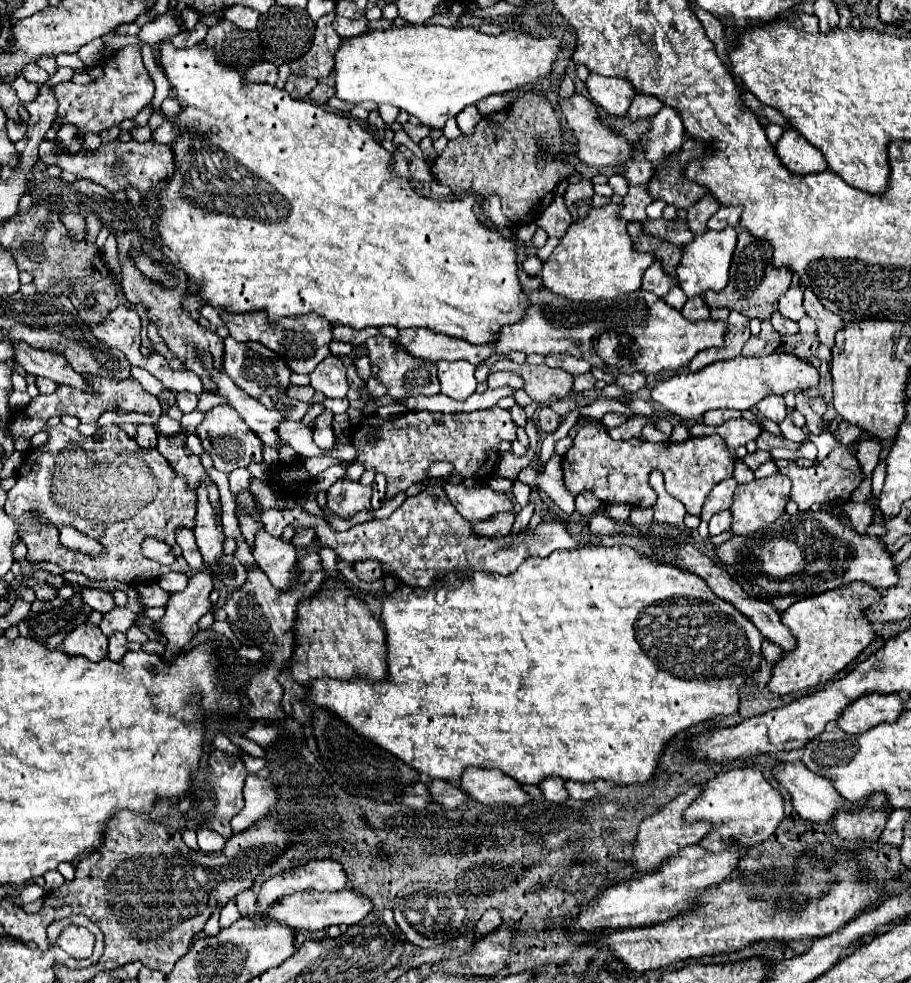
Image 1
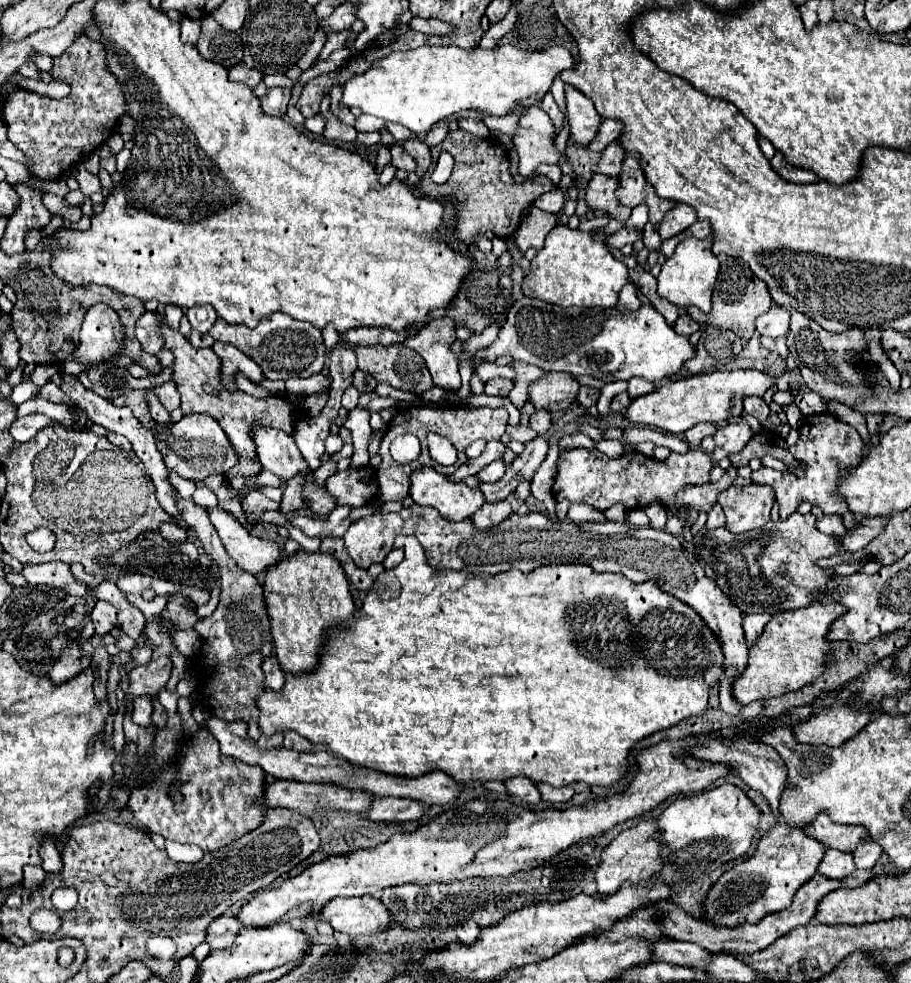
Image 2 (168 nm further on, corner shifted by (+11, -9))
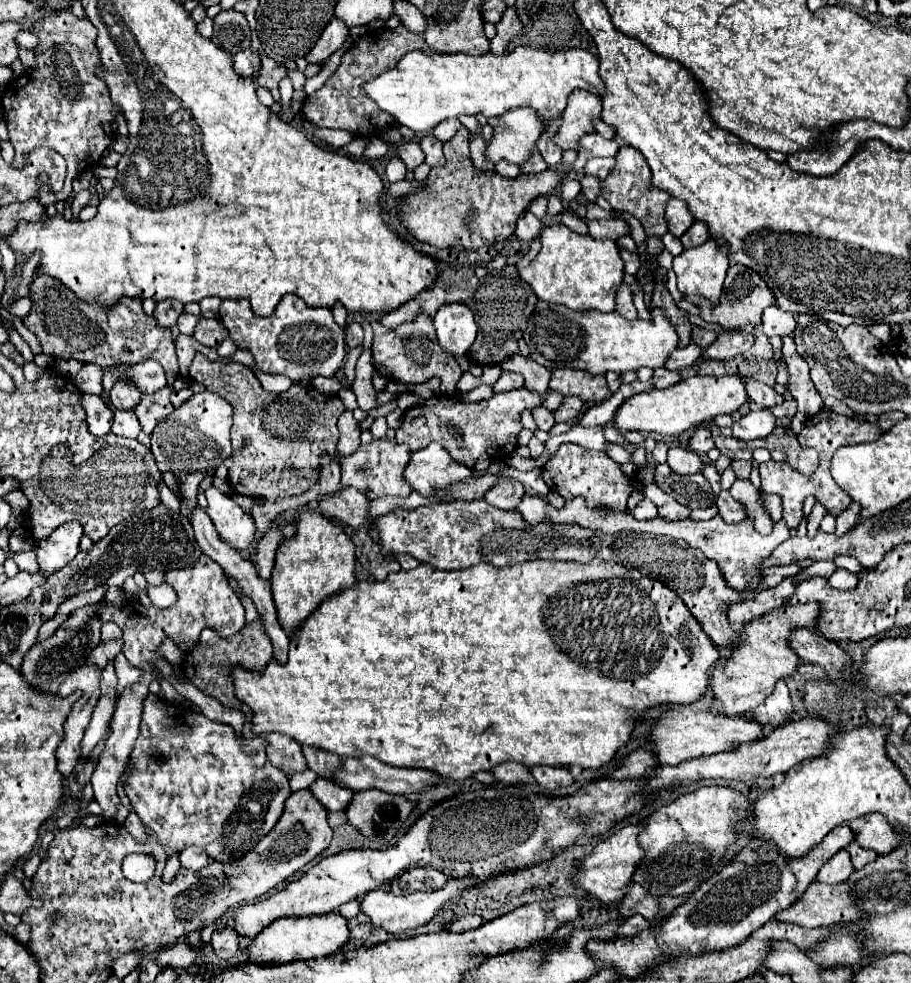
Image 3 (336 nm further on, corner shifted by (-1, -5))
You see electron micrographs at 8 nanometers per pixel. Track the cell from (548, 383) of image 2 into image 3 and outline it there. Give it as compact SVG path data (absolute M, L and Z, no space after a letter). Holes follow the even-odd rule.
M560 367L552 371L550 391L556 391L564 397L576 395L588 403L600 403L608 395L604 375L590 375L588 371L578 371L568 367Z

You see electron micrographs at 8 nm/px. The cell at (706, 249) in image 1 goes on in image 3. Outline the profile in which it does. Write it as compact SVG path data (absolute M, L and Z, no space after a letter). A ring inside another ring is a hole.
M708 239L704 245L684 249L674 257L674 273L682 295L702 295L717 305L728 271L726 249Z

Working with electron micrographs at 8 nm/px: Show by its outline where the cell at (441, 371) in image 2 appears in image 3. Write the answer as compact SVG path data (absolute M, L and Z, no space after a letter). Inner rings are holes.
M462 303L442 305L434 317L434 327L442 351L452 357L466 355L478 331L472 311Z

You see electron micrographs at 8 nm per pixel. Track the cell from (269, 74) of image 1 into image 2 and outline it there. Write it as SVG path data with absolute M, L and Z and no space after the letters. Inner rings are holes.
M238 63L238 65L230 67L228 77L230 77L230 81L240 81L240 83L248 85L250 89L252 89L252 87L256 87L256 85L262 81L262 73L258 73L256 69L250 69L250 67L242 65L242 63Z

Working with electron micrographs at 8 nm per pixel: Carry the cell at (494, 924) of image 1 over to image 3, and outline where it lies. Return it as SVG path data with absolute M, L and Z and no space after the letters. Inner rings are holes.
M466 915L466 917L460 917L456 923L452 923L450 931L464 933L464 931L470 931L470 929L478 929L480 925L484 925L484 919L480 915Z

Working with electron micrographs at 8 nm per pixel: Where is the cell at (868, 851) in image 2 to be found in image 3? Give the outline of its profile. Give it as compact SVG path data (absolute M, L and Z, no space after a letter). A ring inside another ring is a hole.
M854 841L850 843L850 855L852 855L852 865L856 867L856 869L862 869L864 865L868 865L868 863L872 863L876 857L878 857L878 853L876 851L870 851L870 849L862 849L862 847L858 847Z

